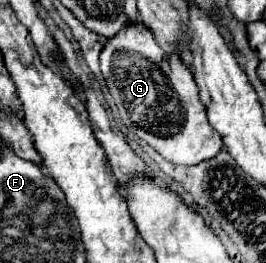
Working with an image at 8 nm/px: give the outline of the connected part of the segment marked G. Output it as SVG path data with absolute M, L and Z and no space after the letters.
M126 23L126 27L118 31L118 35L110 37L100 53L100 69L116 101L124 127L136 137L144 139L148 145L152 145L164 159L178 165L196 165L204 159L214 157L222 149L222 137L208 123L206 109L198 99L198 87L194 83L192 71L188 69L188 65L182 63L182 59L176 53L166 55L162 47L158 47L154 33L146 25Z

